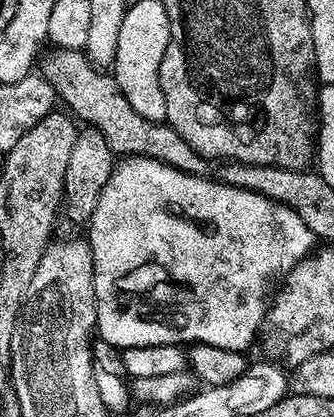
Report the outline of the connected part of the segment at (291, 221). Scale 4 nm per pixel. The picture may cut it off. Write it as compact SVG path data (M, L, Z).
M126 156L124 159L118 160L113 166L113 174L107 179L107 185L101 189L99 195L99 203L97 204L97 211L92 218L89 233L87 232L87 240L89 246L92 247L93 257L93 282L95 283L95 299L97 309L97 328L96 332L99 334L100 340L106 341L109 345L114 346L120 350L130 349L131 347L151 347L152 345L180 345L182 347L192 347L198 345L210 345L211 347L227 347L236 353L248 350L248 345L258 340L261 331L261 321L265 318L265 311L267 308L267 298L270 296L271 288L269 284L272 283L273 277L280 278L282 275L291 272L300 261L314 248L315 238L313 232L307 227L307 223L303 223L303 219L299 219L299 215L295 215L295 211L291 211L291 207L280 205L277 201L264 197L263 195L251 191L250 189L240 189L234 185L225 184L224 180L217 179L217 181L208 181L205 175L198 175L196 173L184 173L175 167L165 165L161 161L156 161L150 157L131 157Z

